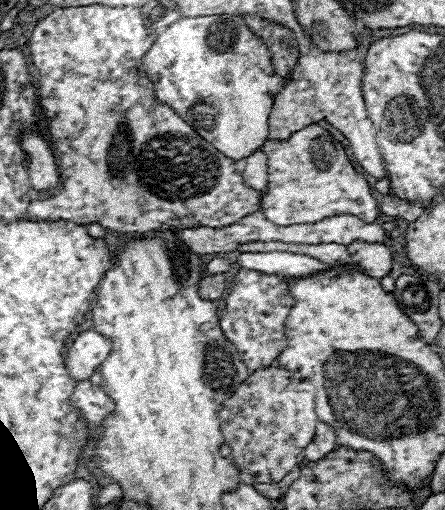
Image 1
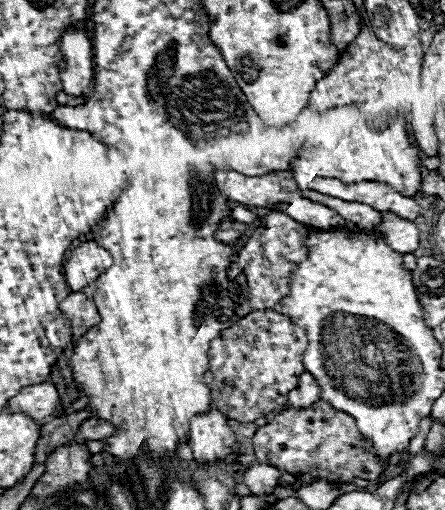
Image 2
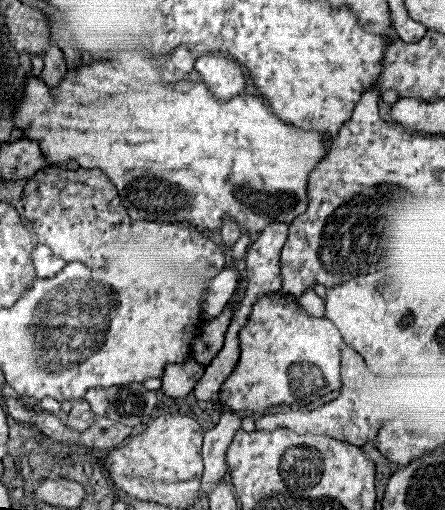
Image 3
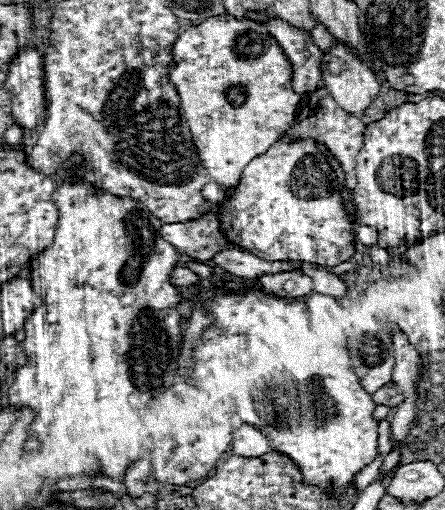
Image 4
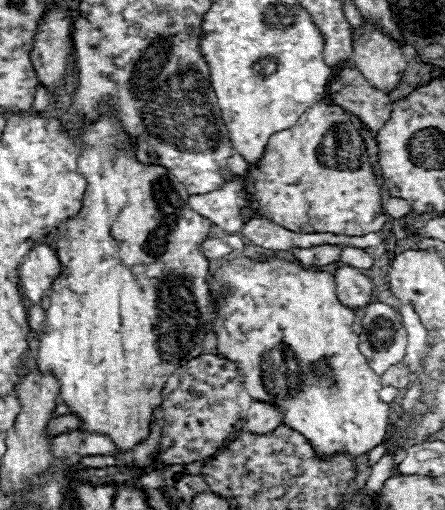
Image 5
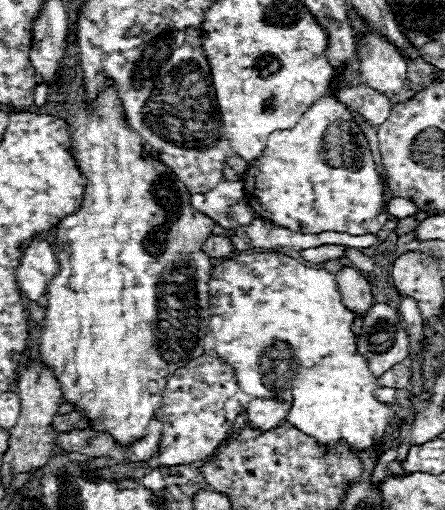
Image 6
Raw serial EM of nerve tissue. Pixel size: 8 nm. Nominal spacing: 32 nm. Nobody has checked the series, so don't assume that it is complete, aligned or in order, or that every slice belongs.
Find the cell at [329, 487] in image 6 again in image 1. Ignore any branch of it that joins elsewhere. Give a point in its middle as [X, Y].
[344, 488]

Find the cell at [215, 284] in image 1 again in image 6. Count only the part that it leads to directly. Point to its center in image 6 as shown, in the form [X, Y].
[217, 247]

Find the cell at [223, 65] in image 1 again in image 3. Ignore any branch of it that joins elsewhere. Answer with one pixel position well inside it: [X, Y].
[416, 318]

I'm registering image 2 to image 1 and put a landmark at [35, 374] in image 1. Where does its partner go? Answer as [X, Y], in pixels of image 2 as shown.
[33, 272]

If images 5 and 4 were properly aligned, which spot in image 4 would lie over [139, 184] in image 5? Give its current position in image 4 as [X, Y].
[112, 213]

